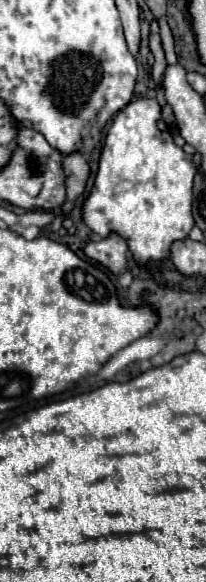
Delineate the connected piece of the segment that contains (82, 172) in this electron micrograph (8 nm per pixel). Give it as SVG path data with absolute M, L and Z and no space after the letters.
M80 151L64 155L62 157L62 167L64 167L64 175L66 175L68 201L65 201L61 208L63 213L67 215L74 208L76 200L82 195L90 169L88 169L88 163L84 161Z

